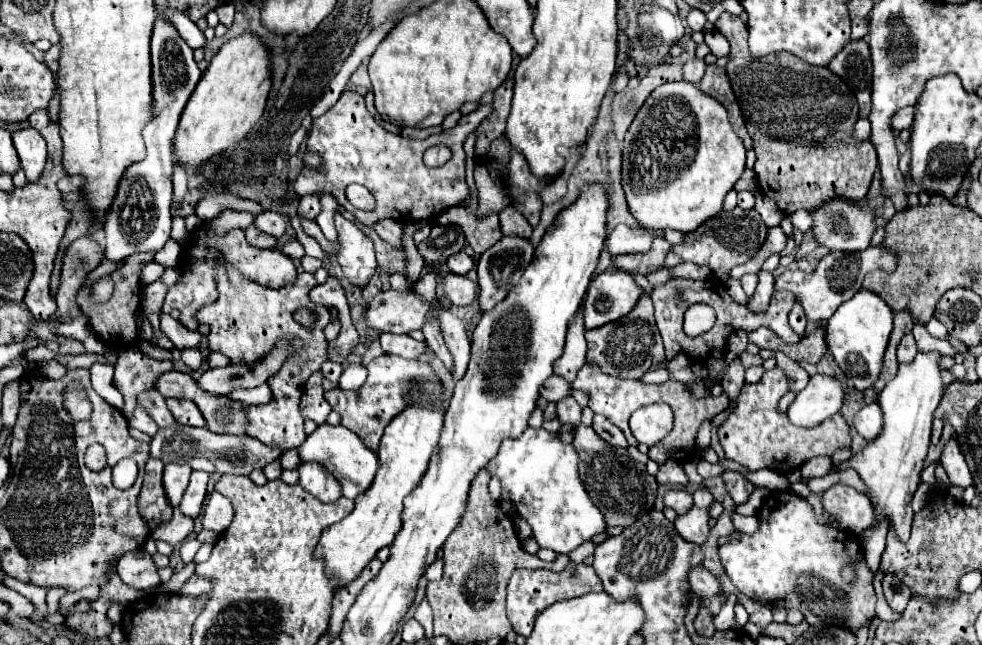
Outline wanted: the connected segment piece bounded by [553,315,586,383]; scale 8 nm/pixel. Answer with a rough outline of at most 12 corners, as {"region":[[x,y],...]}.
{"region":[[576,315],[553,371],[572,383],[586,363],[582,315]]}

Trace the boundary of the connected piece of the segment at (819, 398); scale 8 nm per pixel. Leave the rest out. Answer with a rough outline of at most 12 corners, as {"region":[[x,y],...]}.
{"region":[[814,375],[788,407],[788,419],[816,427],[836,415],[844,389],[836,377]]}

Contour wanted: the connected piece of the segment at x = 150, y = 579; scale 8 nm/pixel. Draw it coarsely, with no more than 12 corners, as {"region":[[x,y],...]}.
{"region":[[124,553],[118,575],[132,589],[162,583],[152,555]]}

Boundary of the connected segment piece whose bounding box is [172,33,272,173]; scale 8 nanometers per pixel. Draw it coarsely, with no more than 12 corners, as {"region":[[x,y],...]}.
{"region":[[224,43],[188,99],[174,161],[198,173],[262,117],[268,49]]}

